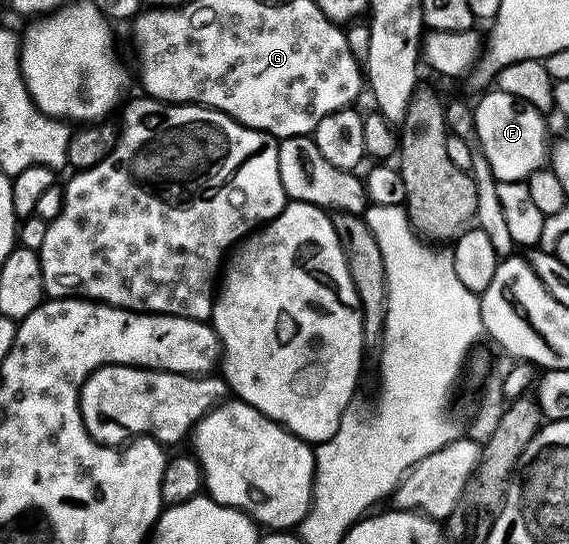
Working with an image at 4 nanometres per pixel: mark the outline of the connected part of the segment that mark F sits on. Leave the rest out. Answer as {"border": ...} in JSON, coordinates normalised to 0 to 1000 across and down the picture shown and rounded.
{"border":[[[861,164],[840,191],[831,191],[833,244],[844,283],[854,290],[875,336],[914,336],[961,305],[968,257],[960,257],[960,219],[954,206],[907,176],[877,164]]]}

